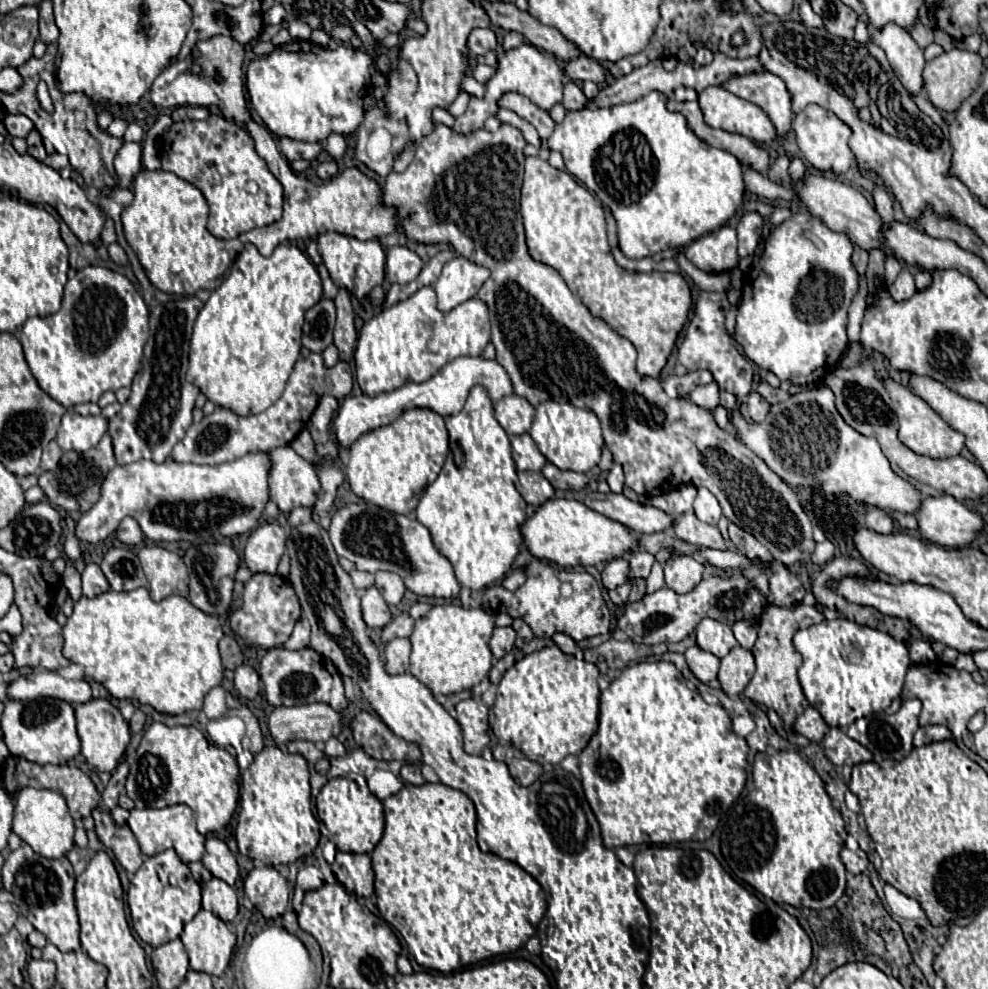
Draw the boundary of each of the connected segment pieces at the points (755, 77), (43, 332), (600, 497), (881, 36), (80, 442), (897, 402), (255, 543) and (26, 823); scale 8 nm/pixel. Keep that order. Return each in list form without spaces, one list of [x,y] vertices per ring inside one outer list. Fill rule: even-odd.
[[[768,71],[734,75],[722,87],[736,97],[762,107],[772,119],[778,135],[786,135],[792,129],[794,115],[790,111],[790,93],[778,75]]]
[[[84,267],[74,273],[74,281],[64,287],[62,309],[48,317],[28,319],[22,327],[20,343],[24,347],[26,363],[38,381],[54,401],[66,409],[80,403],[96,403],[102,393],[130,387],[136,371],[140,369],[142,349],[148,341],[148,307],[134,285],[120,273],[104,267]]]
[[[588,493],[584,499],[584,505],[602,513],[608,519],[614,519],[626,527],[630,527],[636,533],[656,533],[656,531],[668,531],[672,527],[672,517],[664,511],[658,511],[648,505],[634,503],[626,499],[624,495],[616,493]]]
[[[888,23],[882,31],[872,33],[872,41],[886,51],[888,63],[904,89],[912,95],[920,95],[924,91],[924,55],[910,33],[902,31],[902,27],[894,27],[894,23]]]
[[[66,411],[58,427],[56,443],[60,445],[62,451],[84,453],[100,443],[106,429],[108,429],[108,421],[102,415],[82,417],[74,411]]]
[[[886,379],[882,381],[886,391],[890,393],[890,399],[894,403],[894,413],[898,415],[898,439],[910,447],[914,453],[918,455],[926,455],[932,459],[948,459],[948,457],[956,457],[962,447],[964,447],[964,435],[956,429],[952,429],[924,399],[920,399],[918,395],[914,395],[912,391],[908,391],[906,387],[902,387],[900,383],[896,383],[894,379]]]
[[[264,523],[252,531],[246,549],[244,561],[252,573],[276,573],[278,563],[286,551],[286,531],[278,523]]]
[[[24,787],[18,793],[16,809],[14,809],[14,825],[12,831],[28,843],[38,855],[46,859],[64,857],[74,847],[74,821],[66,809],[66,803],[60,793],[50,789],[32,789]]]

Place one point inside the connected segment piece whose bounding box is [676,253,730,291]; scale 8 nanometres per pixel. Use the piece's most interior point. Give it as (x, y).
(706, 281)

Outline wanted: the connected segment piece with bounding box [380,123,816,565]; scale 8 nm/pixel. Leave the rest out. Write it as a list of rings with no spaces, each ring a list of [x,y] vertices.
[[[436,123],[434,131],[424,135],[418,143],[416,157],[408,169],[402,173],[390,173],[380,183],[382,205],[396,211],[398,229],[410,241],[424,245],[450,243],[458,255],[490,269],[490,277],[482,285],[478,297],[490,309],[492,343],[498,351],[496,361],[506,369],[516,395],[528,399],[534,407],[552,399],[594,411],[600,419],[606,447],[614,455],[614,463],[624,467],[626,485],[638,495],[656,497],[684,481],[696,487],[702,485],[718,499],[724,517],[752,533],[776,561],[784,565],[810,563],[816,543],[812,539],[812,523],[798,503],[796,493],[742,441],[720,429],[708,409],[680,399],[680,395],[692,391],[696,385],[712,383],[712,375],[706,369],[700,369],[688,373],[690,377],[670,375],[666,381],[640,377],[634,365],[632,343],[614,333],[602,319],[592,317],[552,267],[546,267],[528,255],[520,217],[520,187],[526,159],[524,147],[526,141],[522,133],[512,125],[502,125],[492,133],[478,129],[470,135],[458,135],[450,127]]]

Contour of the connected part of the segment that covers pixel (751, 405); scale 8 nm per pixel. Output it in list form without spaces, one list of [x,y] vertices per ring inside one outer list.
[[[752,391],[748,395],[748,413],[756,423],[762,423],[766,419],[770,411],[770,403],[766,403],[766,399],[762,399],[762,395],[758,395],[756,391]]]

